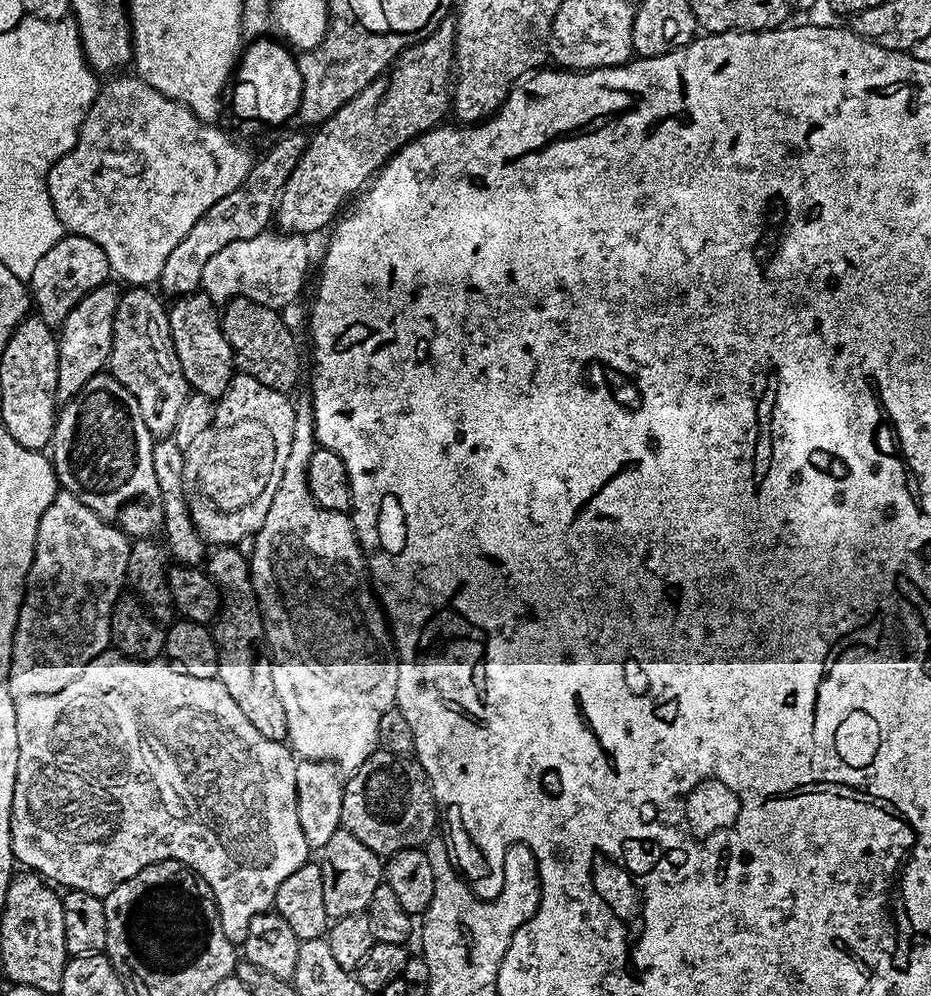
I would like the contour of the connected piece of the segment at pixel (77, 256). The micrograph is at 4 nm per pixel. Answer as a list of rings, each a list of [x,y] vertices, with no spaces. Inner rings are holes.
[[[65,234],[61,240],[54,242],[54,246],[50,246],[50,250],[46,250],[46,254],[42,254],[38,266],[34,266],[30,300],[35,315],[44,320],[49,328],[59,329],[66,314],[70,314],[70,310],[74,310],[82,298],[105,287],[103,284],[107,282],[108,276],[110,277],[108,259],[98,242],[90,242],[90,238],[85,236]]]

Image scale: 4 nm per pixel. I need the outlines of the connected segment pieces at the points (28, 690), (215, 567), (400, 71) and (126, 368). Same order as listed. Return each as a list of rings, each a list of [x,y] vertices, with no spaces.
[[[67,490],[57,491],[55,498],[46,506],[42,518],[36,527],[36,545],[34,546],[34,558],[28,571],[28,578],[24,581],[24,594],[20,602],[20,613],[16,619],[16,633],[12,636],[12,661],[8,663],[8,690],[17,701],[25,700],[31,696],[45,696],[46,694],[58,694],[62,686],[70,686],[74,678],[87,664],[103,656],[109,651],[112,638],[112,608],[122,595],[125,587],[127,574],[127,559],[130,557],[131,543],[129,537],[117,525],[103,520],[90,506],[86,506],[79,495]]]
[[[220,546],[206,560],[207,575],[222,597],[222,607],[215,621],[216,628],[211,629],[220,659],[218,678],[222,686],[226,686],[230,698],[234,698],[234,703],[242,709],[242,714],[246,714],[247,720],[254,722],[254,730],[258,730],[262,738],[284,742],[288,738],[286,710],[282,710],[282,698],[278,698],[274,690],[272,665],[266,662],[264,617],[260,615],[256,587],[252,585],[250,560],[240,550],[236,546]]]
[[[448,34],[428,36],[403,56],[404,53],[391,69],[387,77],[388,89],[377,104],[369,108],[363,108],[360,102],[344,104],[325,124],[315,129],[316,137],[313,135],[309,139],[308,147],[298,166],[294,166],[276,203],[274,224],[281,233],[315,234],[325,231],[347,194],[360,187],[363,189],[382,168],[381,158],[388,160],[409,140],[432,131],[443,121],[440,119],[444,115],[449,115],[448,71],[450,74],[454,68],[453,37]]]
[[[128,290],[121,295],[114,314],[112,352],[108,355],[107,367],[110,375],[134,394],[142,422],[146,422],[146,430],[150,430],[153,438],[168,438],[173,435],[172,431],[180,428],[190,389],[182,374],[182,362],[178,362],[178,354],[174,350],[168,308],[163,304],[165,301],[153,292]]]

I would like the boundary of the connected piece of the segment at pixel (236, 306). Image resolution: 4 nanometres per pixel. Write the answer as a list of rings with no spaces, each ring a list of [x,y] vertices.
[[[230,300],[222,308],[222,327],[226,342],[230,342],[232,363],[237,373],[258,378],[270,390],[291,393],[300,376],[300,352],[296,349],[296,336],[288,329],[281,313],[249,300]]]

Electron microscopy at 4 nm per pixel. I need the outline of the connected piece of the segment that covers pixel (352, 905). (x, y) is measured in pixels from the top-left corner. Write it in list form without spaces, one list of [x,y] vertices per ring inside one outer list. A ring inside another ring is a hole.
[[[340,827],[318,850],[318,863],[322,874],[322,898],[326,901],[326,914],[337,920],[350,914],[367,913],[370,898],[382,882],[382,860],[368,846],[362,846],[354,834]]]

